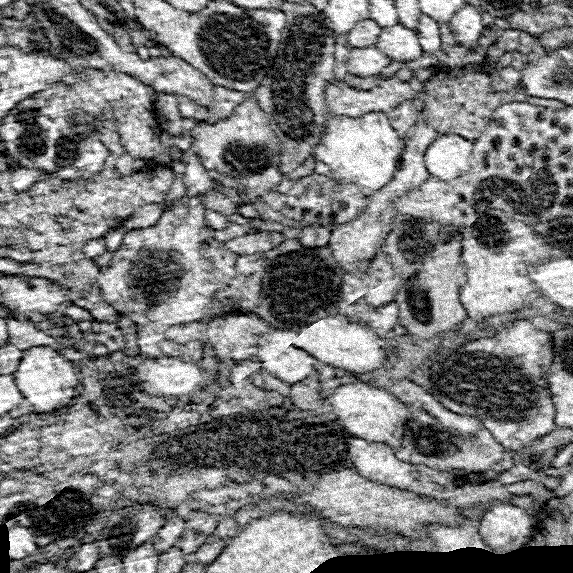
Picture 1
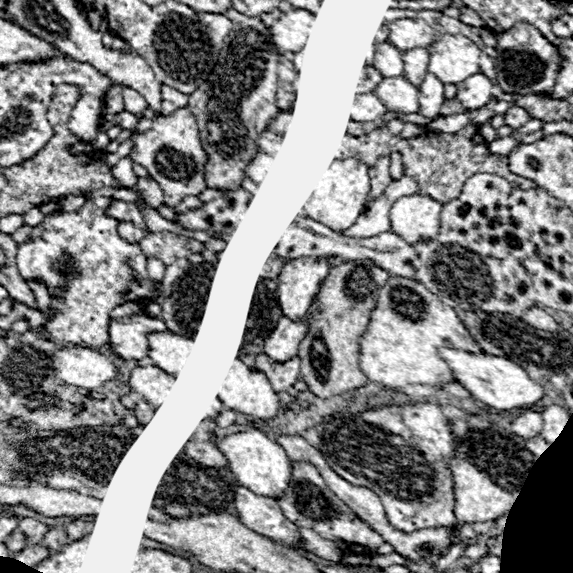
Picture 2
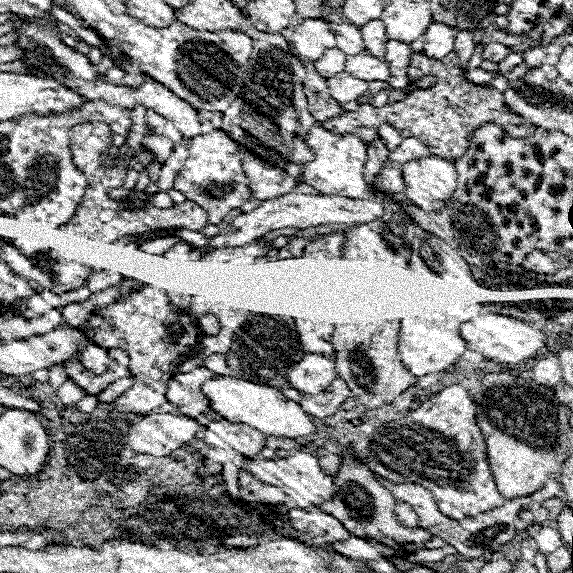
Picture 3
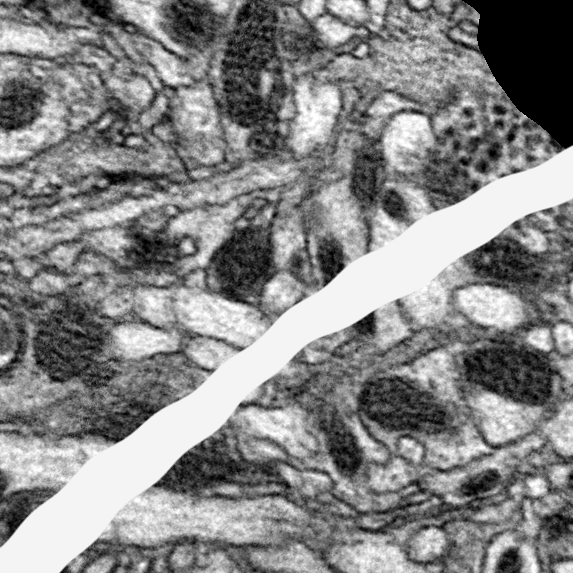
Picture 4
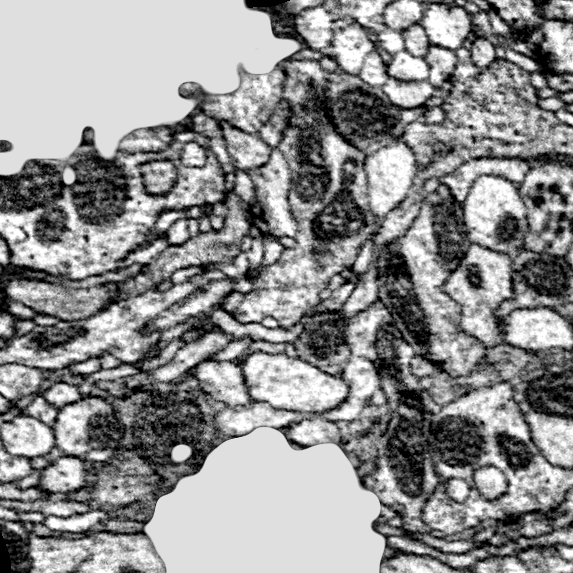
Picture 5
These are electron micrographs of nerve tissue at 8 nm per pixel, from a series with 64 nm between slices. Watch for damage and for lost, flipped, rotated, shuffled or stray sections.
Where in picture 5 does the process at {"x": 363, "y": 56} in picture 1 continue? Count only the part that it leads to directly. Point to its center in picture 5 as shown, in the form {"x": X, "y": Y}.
{"x": 408, "y": 96}

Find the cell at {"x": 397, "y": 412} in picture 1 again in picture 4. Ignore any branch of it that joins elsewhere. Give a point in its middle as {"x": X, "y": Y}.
{"x": 287, "y": 426}

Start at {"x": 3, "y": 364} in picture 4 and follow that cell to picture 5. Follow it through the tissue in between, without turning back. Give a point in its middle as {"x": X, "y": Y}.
{"x": 89, "y": 430}

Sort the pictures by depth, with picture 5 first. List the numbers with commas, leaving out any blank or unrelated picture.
5, 4, 3, 2, 1

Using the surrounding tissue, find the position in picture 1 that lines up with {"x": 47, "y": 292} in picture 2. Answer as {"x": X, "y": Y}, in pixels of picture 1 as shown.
{"x": 133, "y": 310}

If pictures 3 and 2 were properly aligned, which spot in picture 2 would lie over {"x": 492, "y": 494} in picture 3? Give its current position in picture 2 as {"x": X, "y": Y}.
{"x": 445, "y": 511}

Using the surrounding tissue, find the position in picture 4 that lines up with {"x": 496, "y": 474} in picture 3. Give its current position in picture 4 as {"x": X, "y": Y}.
{"x": 485, "y": 426}

